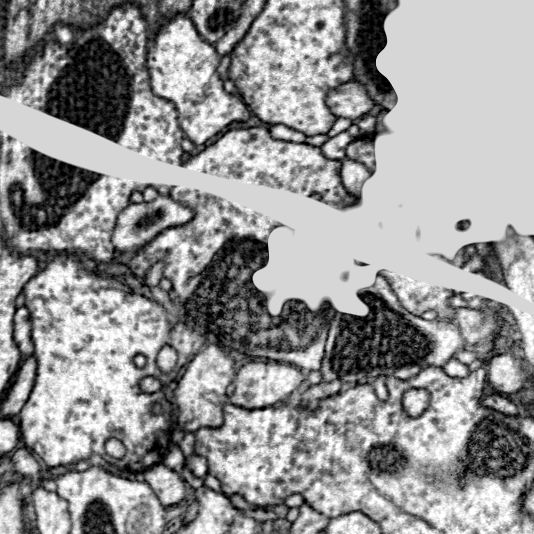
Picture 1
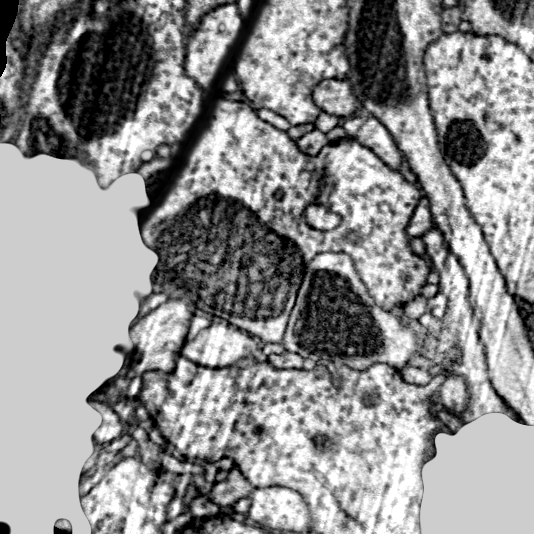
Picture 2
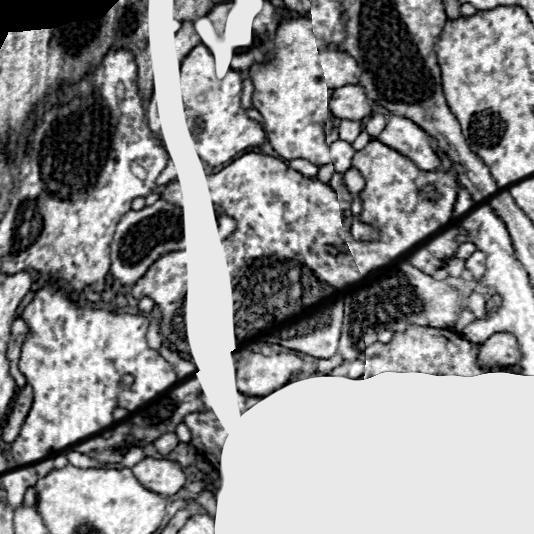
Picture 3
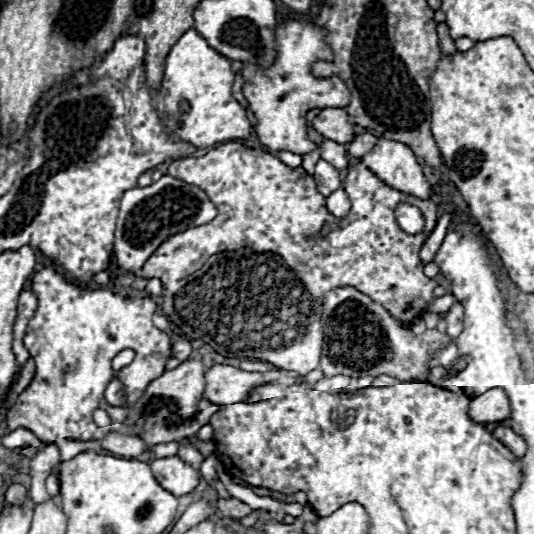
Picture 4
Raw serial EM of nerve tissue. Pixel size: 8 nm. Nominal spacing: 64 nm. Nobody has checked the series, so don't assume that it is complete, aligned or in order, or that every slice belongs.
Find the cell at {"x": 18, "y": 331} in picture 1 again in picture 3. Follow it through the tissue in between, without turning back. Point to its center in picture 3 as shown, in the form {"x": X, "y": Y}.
{"x": 19, "y": 330}

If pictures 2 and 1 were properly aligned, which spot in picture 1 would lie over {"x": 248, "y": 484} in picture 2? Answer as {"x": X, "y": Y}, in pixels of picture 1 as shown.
{"x": 317, "y": 517}

